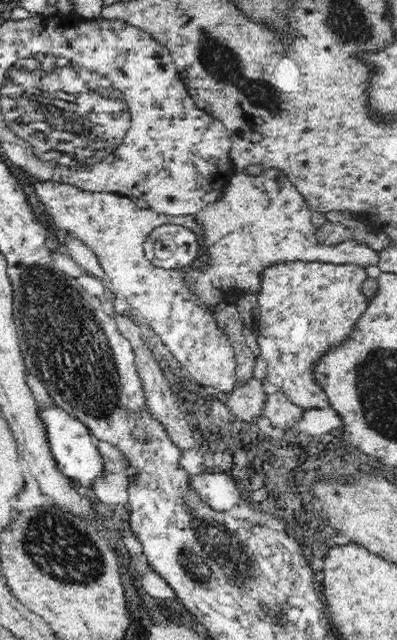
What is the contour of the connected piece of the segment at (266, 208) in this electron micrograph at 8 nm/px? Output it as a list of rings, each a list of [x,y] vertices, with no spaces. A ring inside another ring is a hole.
[[[276,167],[264,168],[258,176],[244,172],[236,172],[228,186],[226,196],[193,215],[193,221],[198,228],[199,256],[182,269],[182,282],[192,293],[194,302],[200,308],[216,310],[221,304],[236,304],[239,292],[254,295],[262,294],[264,290],[265,270],[270,266],[292,261],[327,262],[337,264],[354,264],[368,268],[380,264],[380,251],[374,250],[370,244],[360,240],[350,239],[335,245],[324,245],[316,240],[315,227],[312,225],[311,208],[306,197],[298,189],[286,172]]]

